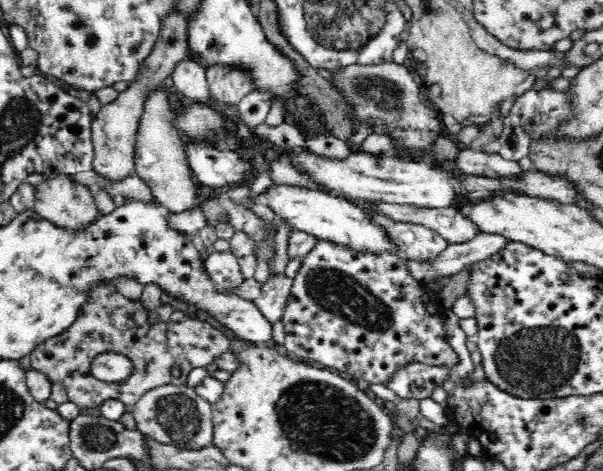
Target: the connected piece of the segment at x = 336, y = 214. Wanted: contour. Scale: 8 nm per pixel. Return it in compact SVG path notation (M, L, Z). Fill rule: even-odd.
M275 182L265 192L259 195L268 208L272 208L275 218L283 224L297 228L302 232L312 234L316 239L339 242L340 245L355 245L358 250L388 249L396 252L388 237L374 225L358 207L344 197L330 193L320 188L306 188L300 184L284 184Z

